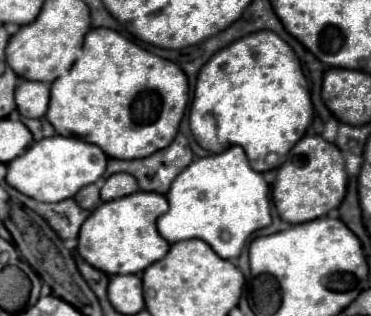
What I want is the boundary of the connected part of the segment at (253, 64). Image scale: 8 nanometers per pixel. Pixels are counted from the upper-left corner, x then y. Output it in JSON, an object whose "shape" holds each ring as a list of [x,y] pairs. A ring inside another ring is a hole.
{"shape":[[[262,30],[222,48],[202,66],[194,90],[194,100],[190,106],[190,130],[204,150],[224,152],[230,146],[240,146],[244,148],[250,166],[256,172],[268,172],[284,164],[290,148],[306,134],[312,116],[314,108],[308,94],[308,82],[302,74],[294,50],[278,34]],[[270,154],[276,156],[274,164],[266,160]]]}

